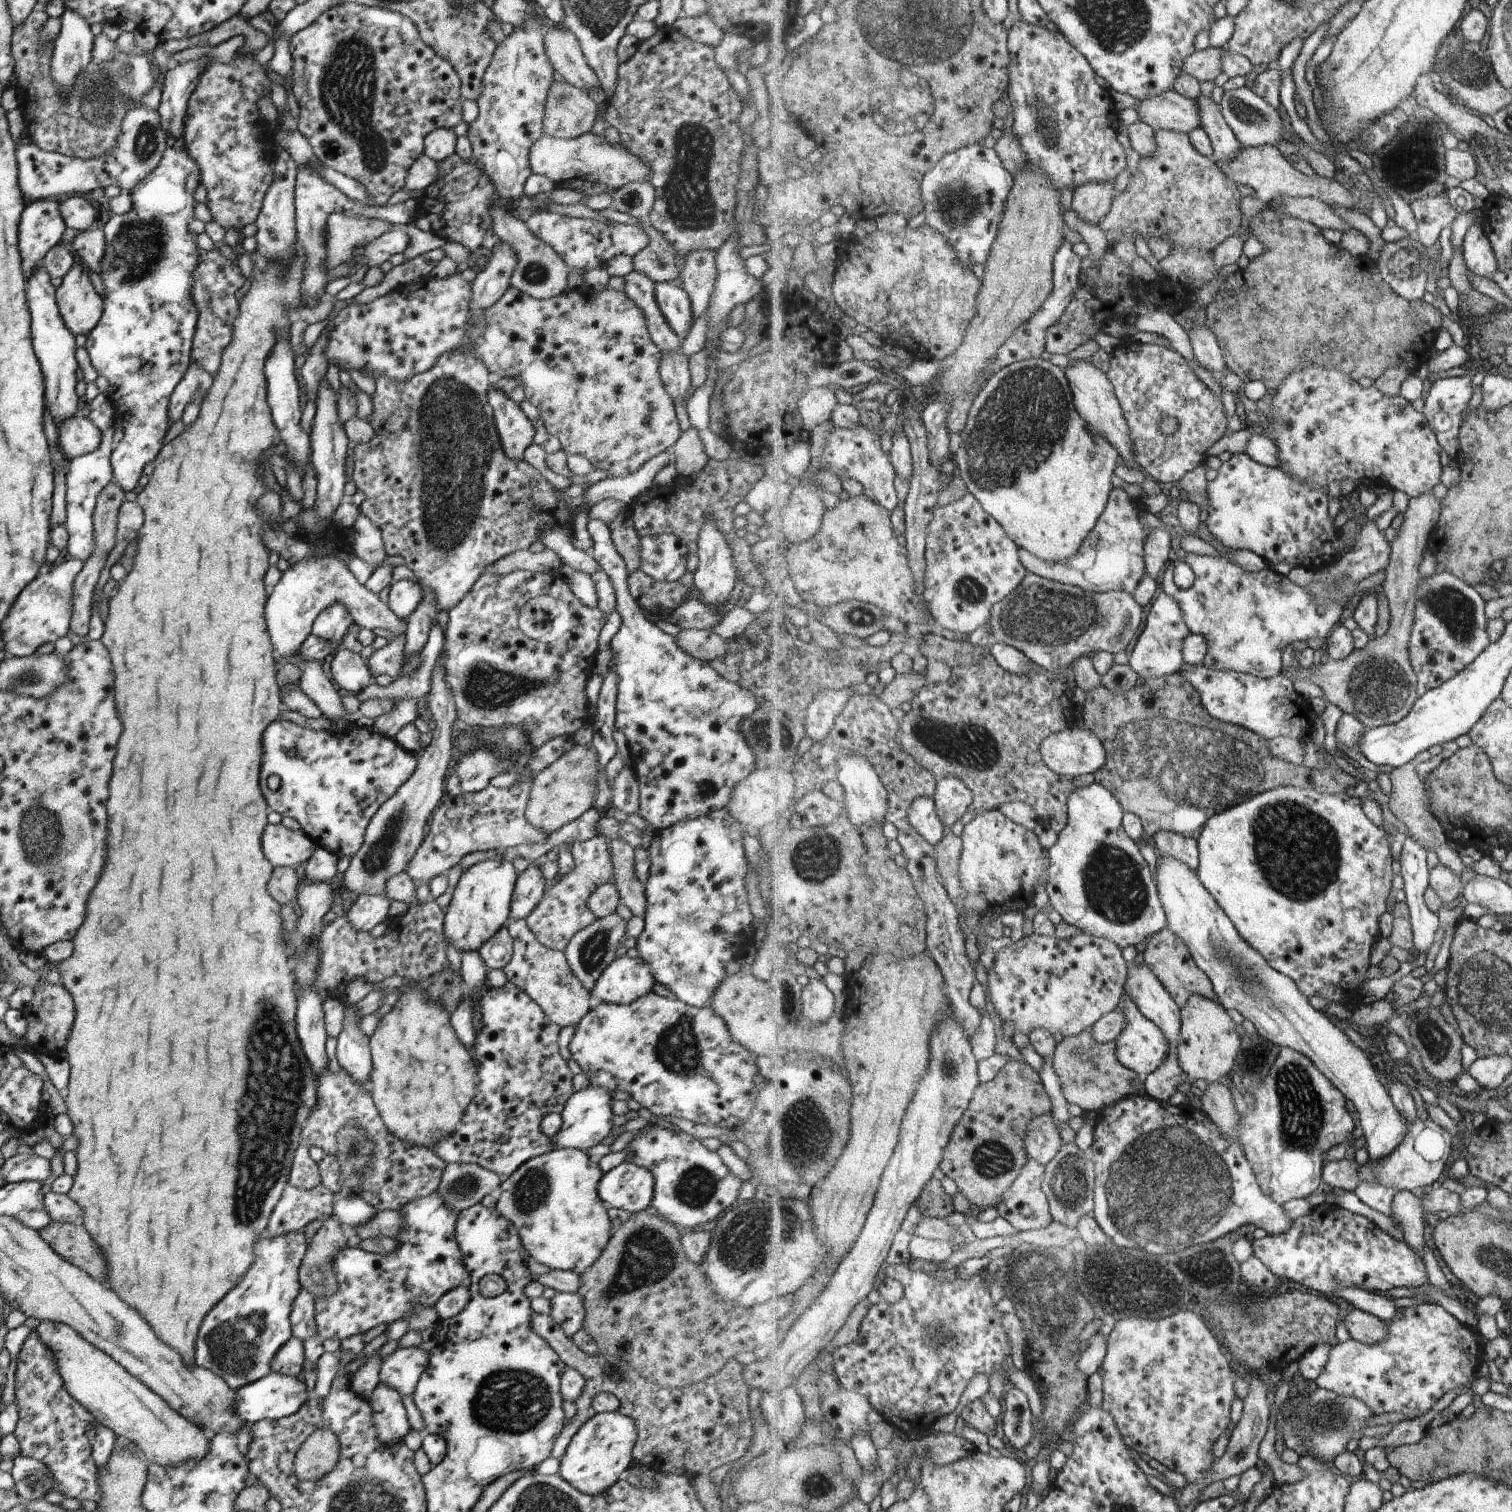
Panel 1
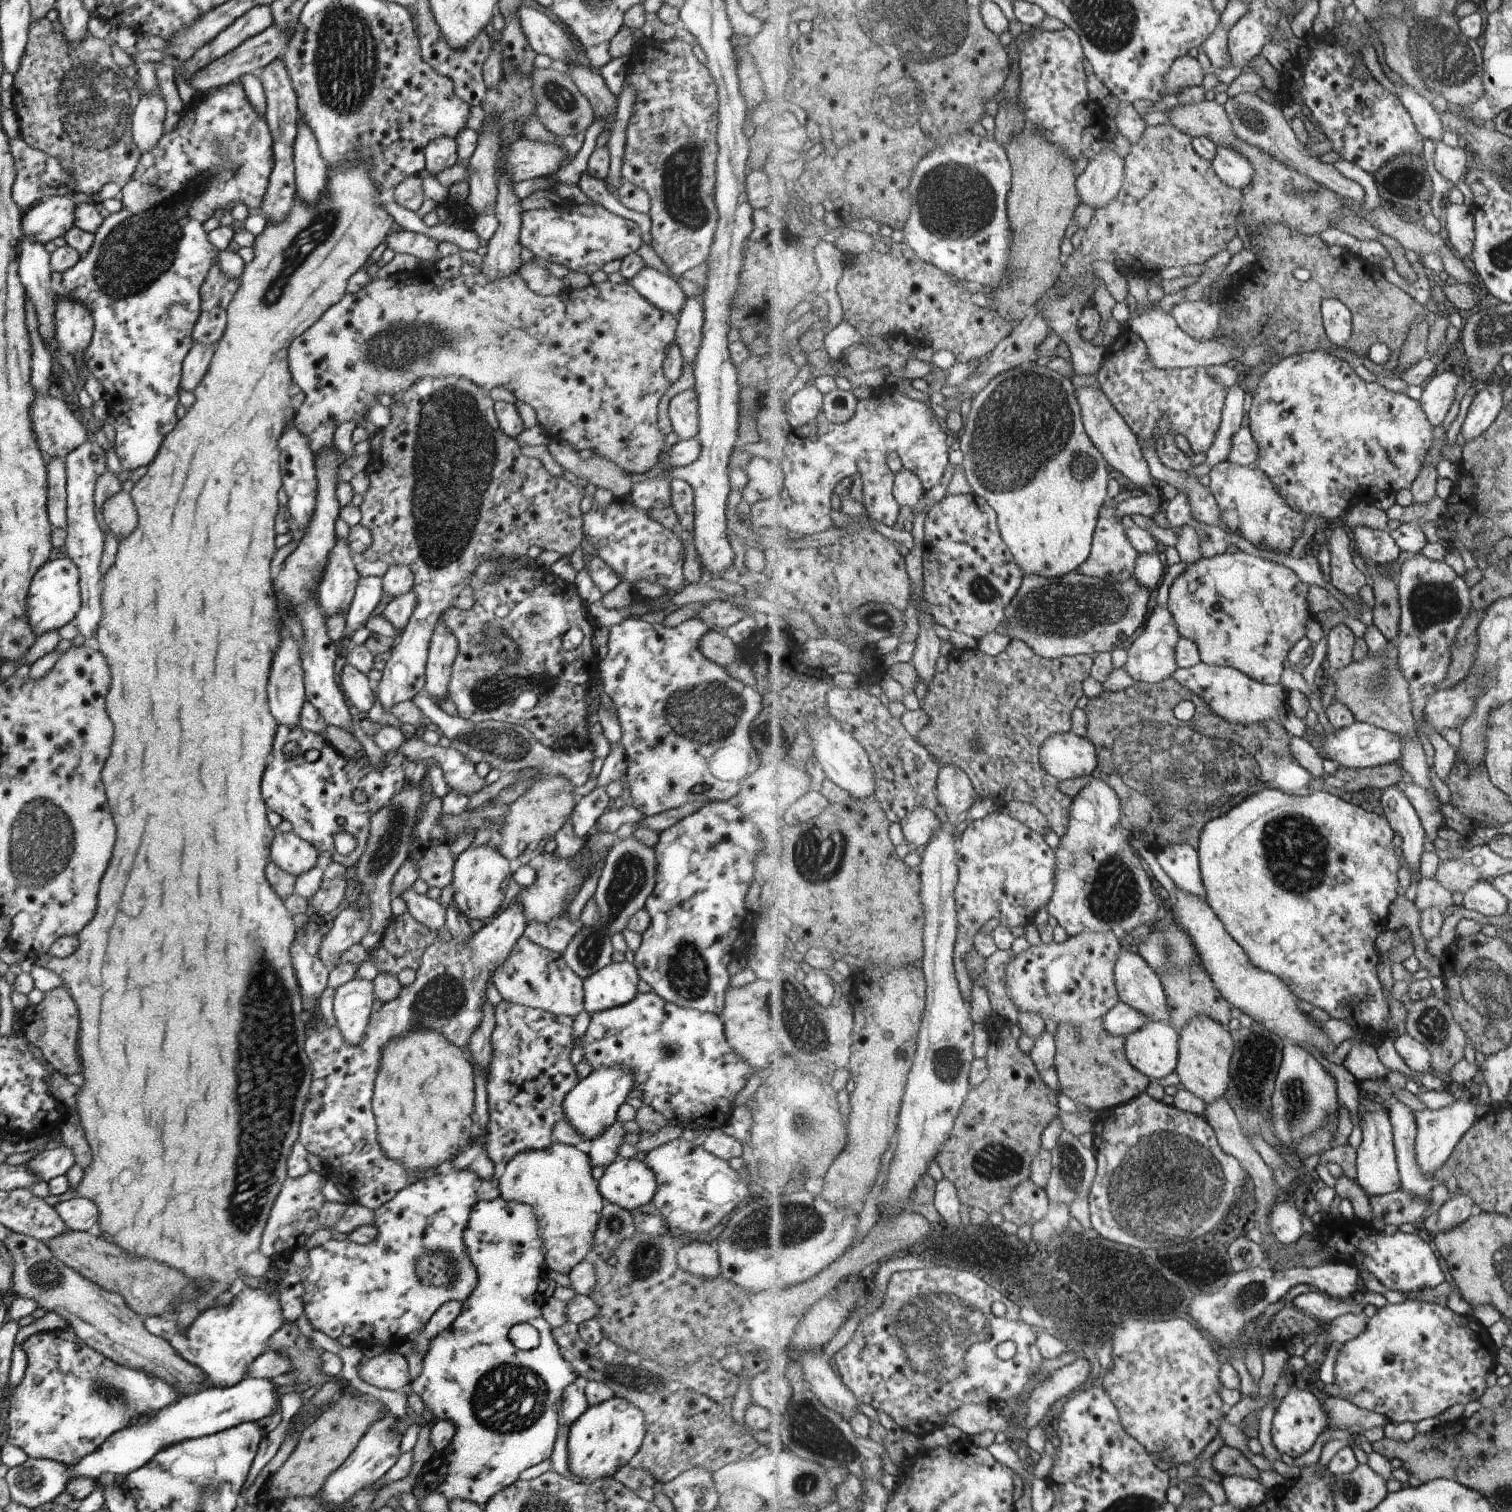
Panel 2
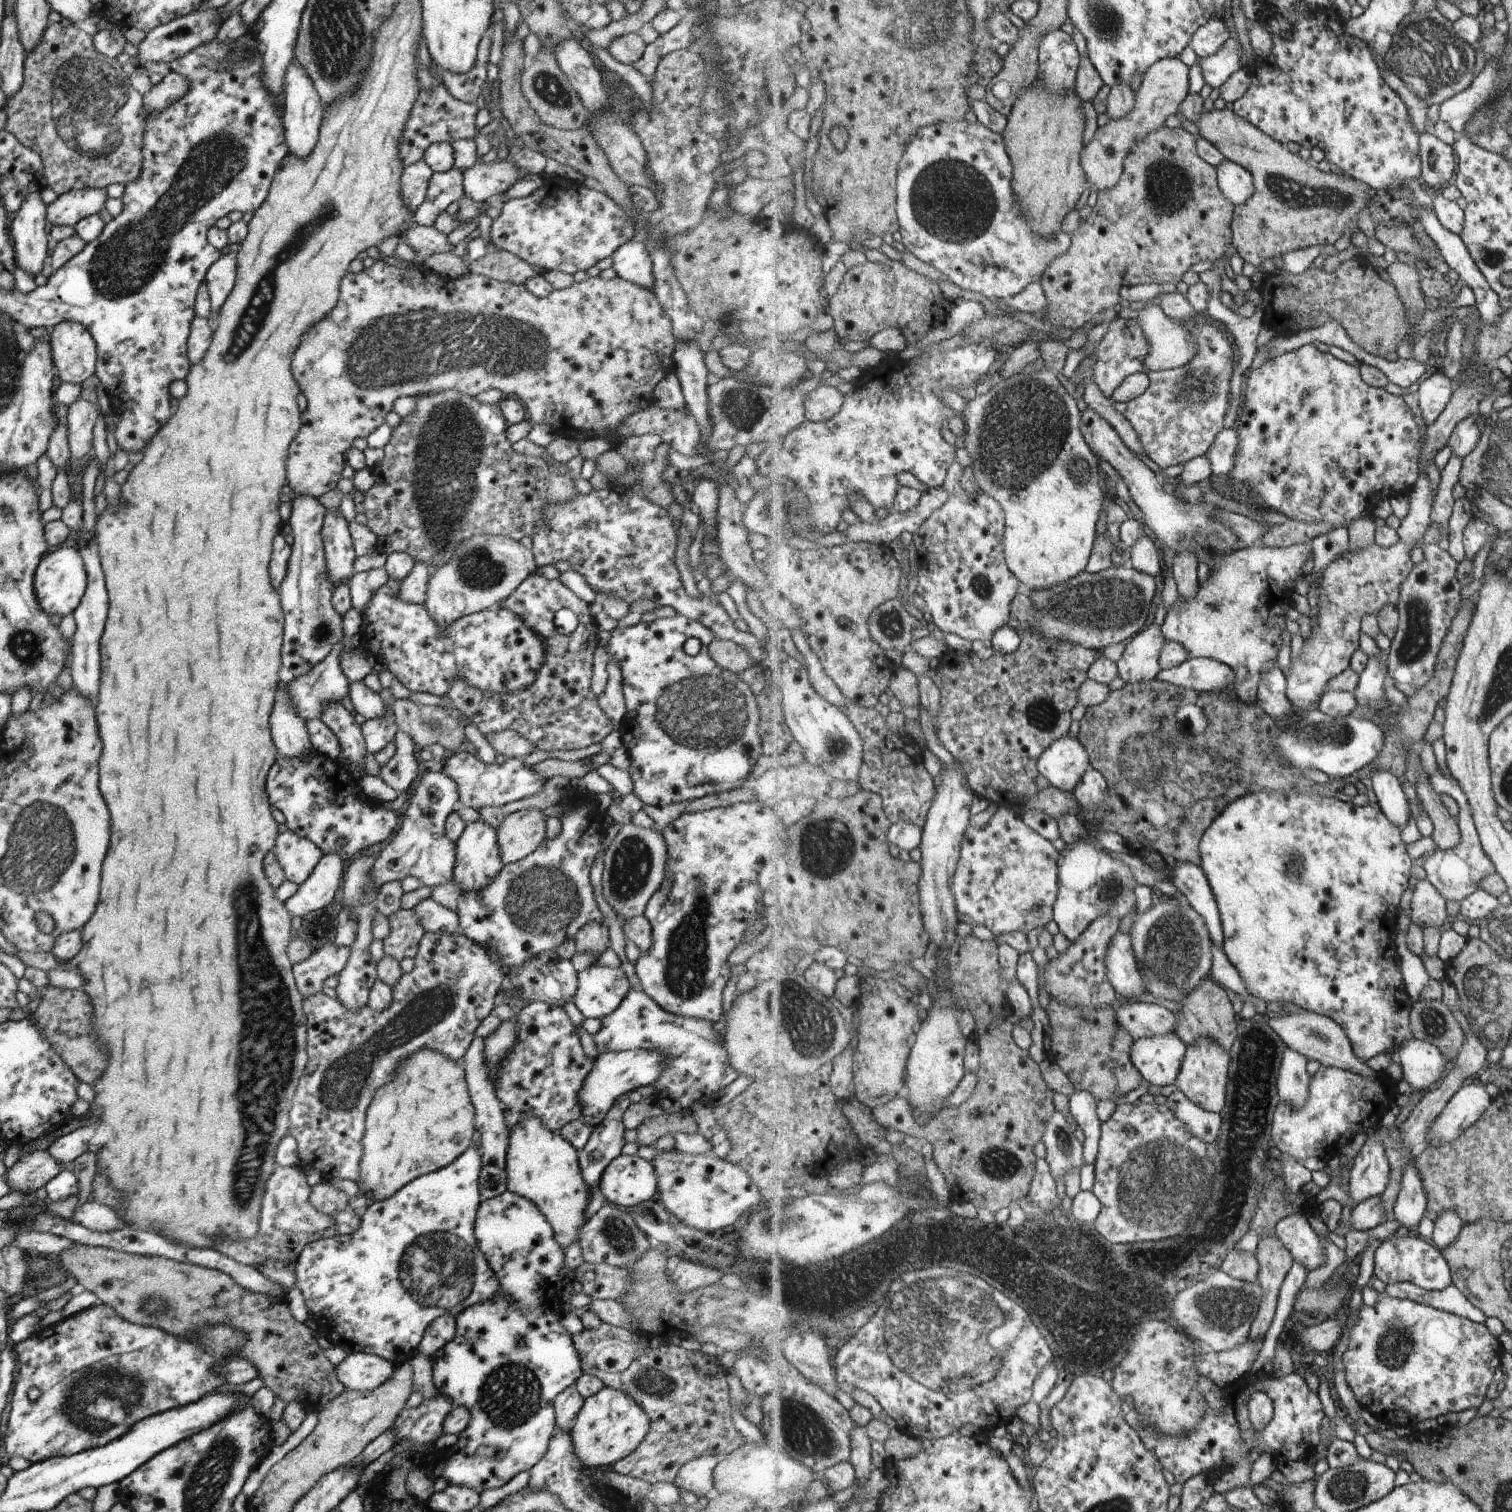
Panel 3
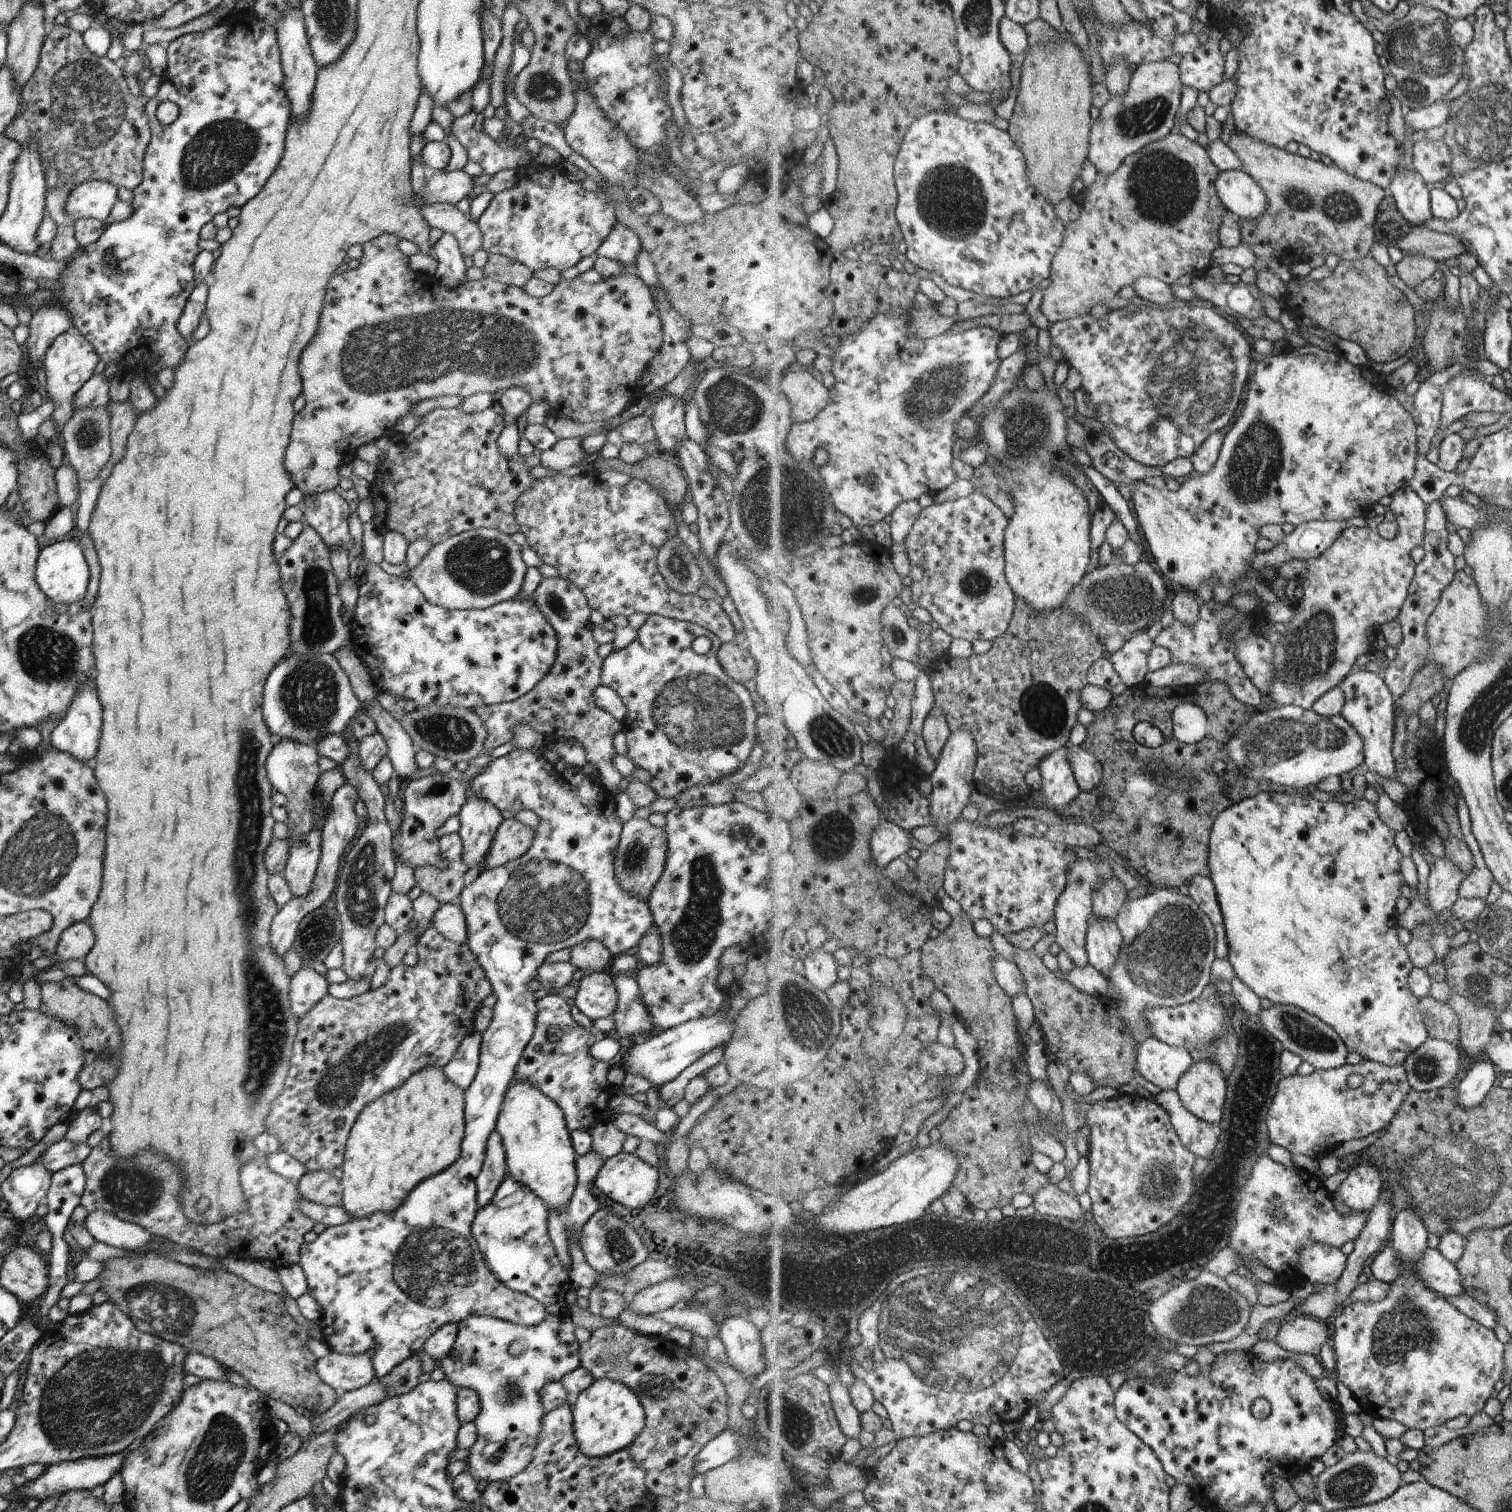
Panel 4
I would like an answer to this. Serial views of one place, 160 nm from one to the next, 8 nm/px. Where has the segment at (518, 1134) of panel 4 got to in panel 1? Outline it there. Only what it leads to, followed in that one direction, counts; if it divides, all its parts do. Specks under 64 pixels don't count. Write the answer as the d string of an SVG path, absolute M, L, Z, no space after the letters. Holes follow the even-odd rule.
M554 1148L526 1160L500 1181L494 1209L515 1227L519 1242L529 1257L551 1270L571 1271L581 1276L597 1260L613 1233L606 1215L607 1206L597 1196L596 1186L601 1175L597 1163L589 1161L584 1151Z

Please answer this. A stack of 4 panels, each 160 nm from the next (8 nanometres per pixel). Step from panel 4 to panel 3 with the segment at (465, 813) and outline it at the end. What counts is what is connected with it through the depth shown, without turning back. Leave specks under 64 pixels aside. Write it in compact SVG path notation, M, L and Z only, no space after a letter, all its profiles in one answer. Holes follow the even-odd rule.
M481 819L465 825L454 842L454 859L452 880L459 885L461 892L481 891L497 876L504 865L496 843L496 830L483 823Z

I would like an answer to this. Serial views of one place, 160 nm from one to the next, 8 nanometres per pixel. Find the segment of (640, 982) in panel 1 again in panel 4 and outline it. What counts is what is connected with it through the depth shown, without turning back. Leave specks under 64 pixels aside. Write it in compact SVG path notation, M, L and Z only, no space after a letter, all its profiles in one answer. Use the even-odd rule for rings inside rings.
M609 969L586 972L578 983L573 1002L581 1014L590 1021L612 1014L617 995Z

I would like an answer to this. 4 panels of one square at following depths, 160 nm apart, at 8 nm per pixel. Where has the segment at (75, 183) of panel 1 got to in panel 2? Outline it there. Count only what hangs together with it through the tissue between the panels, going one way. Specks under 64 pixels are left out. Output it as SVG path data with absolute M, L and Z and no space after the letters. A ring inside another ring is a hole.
M157 94L141 95L130 116L130 137L141 154L155 148L163 134L165 114L163 97ZM20 137L8 141L10 155L14 160L14 181L11 187L13 202L23 211L29 209L45 197L71 197L74 194L74 180L69 171L66 171L60 162L39 149L31 148Z

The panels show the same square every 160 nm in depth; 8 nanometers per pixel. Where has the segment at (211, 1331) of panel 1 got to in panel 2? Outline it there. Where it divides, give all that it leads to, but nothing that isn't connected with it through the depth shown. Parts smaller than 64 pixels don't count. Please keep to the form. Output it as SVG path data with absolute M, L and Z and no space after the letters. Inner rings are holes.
M295 1250L284 1252L287 1258L279 1256L279 1258L269 1259L271 1260L270 1267L266 1275L263 1276L266 1281L264 1287L251 1288L244 1286L237 1294L230 1296L228 1301L215 1304L215 1306L199 1313L184 1333L178 1332L173 1317L166 1316L146 1317L143 1320L144 1328L153 1336L163 1337L173 1347L175 1354L189 1362L189 1364L200 1368L207 1375L204 1385L207 1385L208 1388L225 1388L237 1384L246 1377L248 1367L255 1358L267 1350L266 1344L270 1336L284 1323L278 1303L278 1292L272 1291L272 1287L276 1284L276 1281L282 1279L283 1275L287 1274L291 1269L289 1262L293 1251Z

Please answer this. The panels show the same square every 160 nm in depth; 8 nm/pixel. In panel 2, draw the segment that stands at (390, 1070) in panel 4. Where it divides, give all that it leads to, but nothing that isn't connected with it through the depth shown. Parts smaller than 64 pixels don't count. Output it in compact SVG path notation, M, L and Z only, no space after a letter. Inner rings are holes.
M511 898L494 919L469 937L467 943L462 945L453 939L448 942L436 940L431 943L431 946L428 946L421 955L419 966L414 972L415 980L409 986L403 987L393 1000L383 1003L378 1011L371 1011L364 1039L359 1044L345 1043L336 1025L328 1028L320 1014L313 1023L305 1024L304 1051L309 1059L312 1073L308 1097L298 1126L298 1141L309 1154L314 1154L321 1159L326 1172L337 1175L337 1180L349 1190L353 1202L374 1211L391 1200L402 1188L412 1185L419 1179L437 1174L436 1167L431 1167L425 1169L420 1175L414 1175L403 1163L387 1158L379 1146L370 1098L382 1046L390 1038L401 1036L413 1029L431 1029L440 1032L460 1049L467 1045L468 1036L471 1036L482 1019L481 1005L485 1000L485 981L505 960L515 941L523 935L525 925L526 918L522 902Z

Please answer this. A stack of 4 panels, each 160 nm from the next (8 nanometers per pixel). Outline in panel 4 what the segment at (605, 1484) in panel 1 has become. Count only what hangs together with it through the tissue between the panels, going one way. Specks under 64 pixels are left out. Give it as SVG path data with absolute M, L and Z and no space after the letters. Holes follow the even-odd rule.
M611 1377L594 1379L570 1407L573 1436L579 1452L586 1457L604 1457L629 1448L644 1427L644 1410L632 1390Z

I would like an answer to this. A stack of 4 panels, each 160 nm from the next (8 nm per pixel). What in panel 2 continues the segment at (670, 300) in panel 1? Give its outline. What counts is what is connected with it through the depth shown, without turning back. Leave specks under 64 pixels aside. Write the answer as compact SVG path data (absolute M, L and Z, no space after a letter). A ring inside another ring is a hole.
M645 266L629 280L629 284L657 310L674 317L679 314L686 298L673 276L665 276Z

